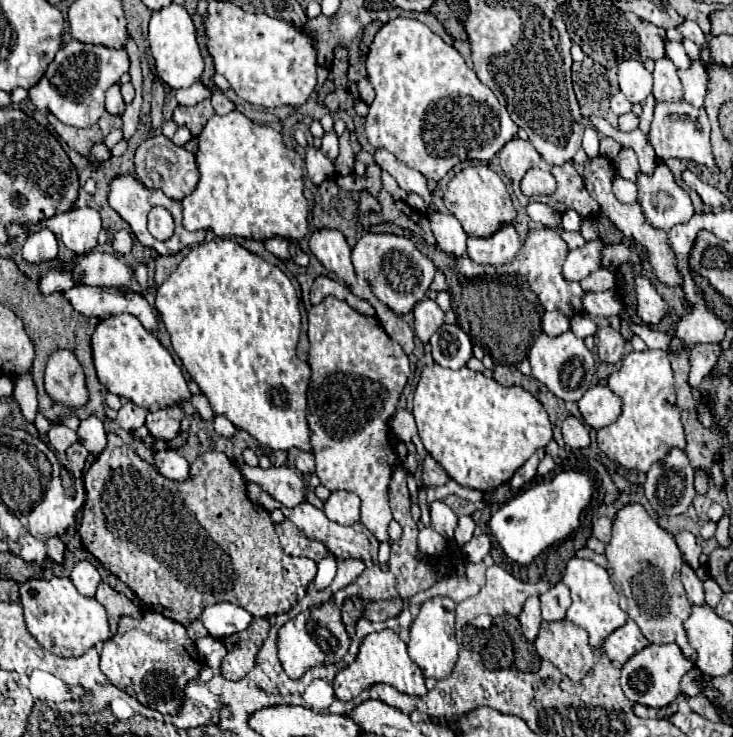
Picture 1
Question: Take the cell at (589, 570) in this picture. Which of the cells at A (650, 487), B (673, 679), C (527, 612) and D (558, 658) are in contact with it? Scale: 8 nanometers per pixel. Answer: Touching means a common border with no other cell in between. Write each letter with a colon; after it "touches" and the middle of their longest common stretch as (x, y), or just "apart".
A: apart
B: apart
C: apart
D: touches (584, 630)

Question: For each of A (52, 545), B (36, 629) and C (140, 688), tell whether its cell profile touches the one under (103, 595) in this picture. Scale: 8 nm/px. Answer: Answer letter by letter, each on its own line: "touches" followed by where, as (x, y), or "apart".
A: apart
B: touches (106, 613)
C: touches (130, 616)

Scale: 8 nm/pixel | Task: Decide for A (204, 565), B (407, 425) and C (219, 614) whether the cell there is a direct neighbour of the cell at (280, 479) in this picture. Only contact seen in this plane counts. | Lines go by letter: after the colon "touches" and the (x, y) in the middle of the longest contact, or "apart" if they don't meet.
A: touches (240, 473)
B: apart
C: apart

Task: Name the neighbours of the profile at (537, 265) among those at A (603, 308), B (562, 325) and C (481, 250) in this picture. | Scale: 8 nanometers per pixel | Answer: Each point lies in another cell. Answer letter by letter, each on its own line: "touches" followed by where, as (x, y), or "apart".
A: touches (581, 302)
B: touches (559, 311)
C: touches (491, 264)

